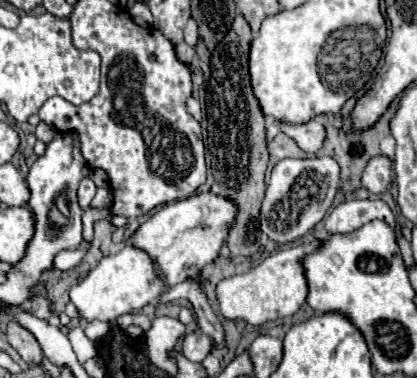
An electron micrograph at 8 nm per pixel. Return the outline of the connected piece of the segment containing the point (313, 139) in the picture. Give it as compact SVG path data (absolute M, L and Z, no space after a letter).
M312 118L304 124L284 124L282 120L276 120L276 124L280 126L280 130L284 134L294 138L296 144L308 154L318 152L322 142L324 142L324 136L326 136L326 130L318 118Z

